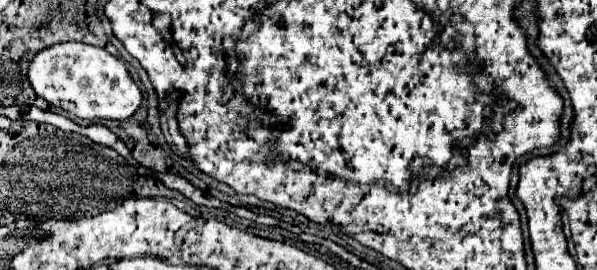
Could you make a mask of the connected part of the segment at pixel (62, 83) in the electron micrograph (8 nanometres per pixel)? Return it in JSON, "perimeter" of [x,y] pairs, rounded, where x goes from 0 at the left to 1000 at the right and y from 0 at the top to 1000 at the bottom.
{"perimeter":[[[95,159],[69,181],[49,233],[45,293],[55,337],[92,396],[112,404],[132,441],[196,441],[219,433],[236,389],[236,337],[216,285],[209,241],[176,181],[142,159]]]}

